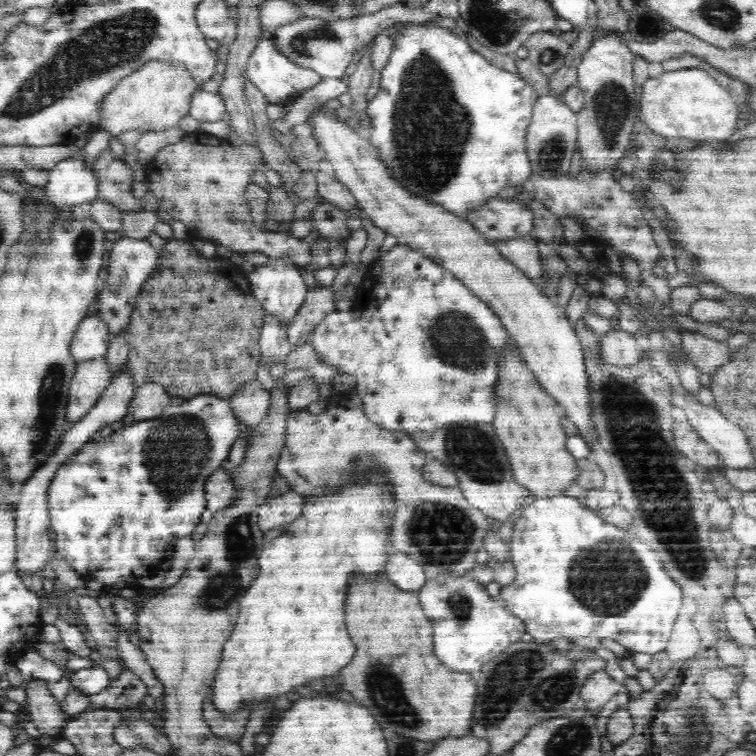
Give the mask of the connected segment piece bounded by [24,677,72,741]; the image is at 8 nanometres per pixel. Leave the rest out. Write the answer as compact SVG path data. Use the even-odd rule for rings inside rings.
M30 677L28 683L24 684L26 691L26 704L31 720L39 730L45 741L60 737L60 732L72 716L62 712L60 701L48 689L46 681Z

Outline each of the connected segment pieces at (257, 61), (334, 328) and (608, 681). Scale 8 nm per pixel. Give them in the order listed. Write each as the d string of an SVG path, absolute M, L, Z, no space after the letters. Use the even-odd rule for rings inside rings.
M264 38L258 42L247 63L246 75L250 82L265 95L270 103L280 103L288 100L294 92L304 91L304 88L314 88L322 78L312 69L298 66L284 57L275 46L272 38Z
M397 243L397 245L392 247L390 252L382 258L382 272L380 272L380 270L376 272L376 268L380 268L380 264L376 264L376 266L372 268L372 272L370 272L369 267L364 270L362 284L359 287L360 294L362 294L364 300L362 300L360 304L357 304L355 301L350 304L350 312L340 312L340 307L338 307L338 312L332 311L330 314L326 314L326 318L323 318L322 322L319 322L318 326L313 330L310 343L312 348L316 351L319 362L336 367L338 373L347 372L356 378L355 392L357 392L362 399L363 410L374 423L377 423L377 425L382 427L384 430L398 430L398 432L406 432L406 435L409 435L410 432L418 432L418 430L420 430L420 432L438 430L438 428L442 428L442 426L446 426L446 424L450 424L450 422L464 422L464 420L468 420L468 422L492 422L490 416L494 414L494 412L492 412L492 406L496 404L496 402L494 402L494 390L496 390L497 380L500 378L500 360L504 357L505 346L510 344L510 336L507 333L505 326L502 324L502 321L498 318L498 315L490 308L490 306L488 306L488 304L486 304L486 302L483 302L478 296L475 296L475 294L461 280L458 280L458 278L456 278L449 270L446 270L445 266L434 262L433 259L428 258L417 250L414 250L413 247L408 248L408 245L406 244Z
M604 670L590 674L581 688L581 697L586 706L585 710L596 715L608 700L619 693L627 694L624 683L616 682Z

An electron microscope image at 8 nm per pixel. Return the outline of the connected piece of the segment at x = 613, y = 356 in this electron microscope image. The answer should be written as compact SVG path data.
M615 328L610 329L603 337L601 342L601 358L605 362L614 364L618 367L630 367L640 360L638 354L638 344L644 343L640 338Z

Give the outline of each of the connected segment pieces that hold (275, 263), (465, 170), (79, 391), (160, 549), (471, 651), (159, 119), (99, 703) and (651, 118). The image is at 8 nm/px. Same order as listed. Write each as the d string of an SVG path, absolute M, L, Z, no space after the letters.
M269 258L267 265L254 267L247 272L248 288L253 292L257 303L271 314L277 322L290 325L297 310L304 304L306 293L311 285L309 277L304 273L304 269L295 266L295 262L289 258Z
M400 24L404 26L404 32L398 36L396 44L392 40L392 52L390 61L381 70L382 79L380 82L380 92L374 99L368 101L367 115L372 122L372 128L366 132L366 138L374 148L378 150L379 158L386 164L392 172L392 177L396 178L404 189L410 190L412 194L430 202L438 202L442 208L450 210L456 216L468 216L472 213L472 208L485 205L486 200L498 196L500 190L508 186L518 188L520 184L528 180L532 175L530 158L526 153L526 133L531 123L534 103L540 94L536 93L533 87L526 83L518 74L494 67L481 53L474 51L466 40L458 38L449 29L438 28L414 28L414 24Z
M106 355L80 362L75 368L70 384L66 419L75 423L84 418L94 408L104 389L110 384L110 380Z
M200 394L186 399L178 406L170 405L166 407L164 412L158 417L144 421L134 421L116 432L107 431L97 436L93 441L83 444L83 447L78 452L64 461L49 486L50 528L53 539L56 542L55 547L58 554L62 554L62 557L70 564L72 570L80 574L83 580L100 582L100 584L104 584L106 590L110 591L123 587L120 582L132 584L138 578L154 576L160 570L162 560L168 554L172 554L174 544L180 538L191 537L192 532L195 532L194 528L201 524L202 514L207 509L204 484L216 470L220 469L220 466L224 464L224 460L228 458L230 448L240 436L241 428L242 425L233 415L228 399L218 398L212 394Z
M450 574L427 579L426 584L420 590L420 604L424 608L424 614L432 620L434 624L434 646L436 646L436 656L452 670L456 672L474 672L480 670L482 665L491 661L498 654L502 654L506 648L519 642L526 632L525 623L520 618L516 618L505 609L498 597L487 594L488 590L472 580L470 576L454 578Z
M146 62L124 78L101 102L99 130L110 132L112 136L120 136L130 130L141 130L145 133L178 127L180 120L189 114L194 93L200 89L197 80L194 80L194 76L182 63Z
M123 666L123 671L117 678L116 682L109 687L104 688L98 694L89 696L89 709L135 709L141 704L142 698L146 695L147 686L141 678L138 678L130 669Z
M700 68L666 71L642 86L639 117L655 134L666 138L726 140L738 130L739 106L730 92Z

